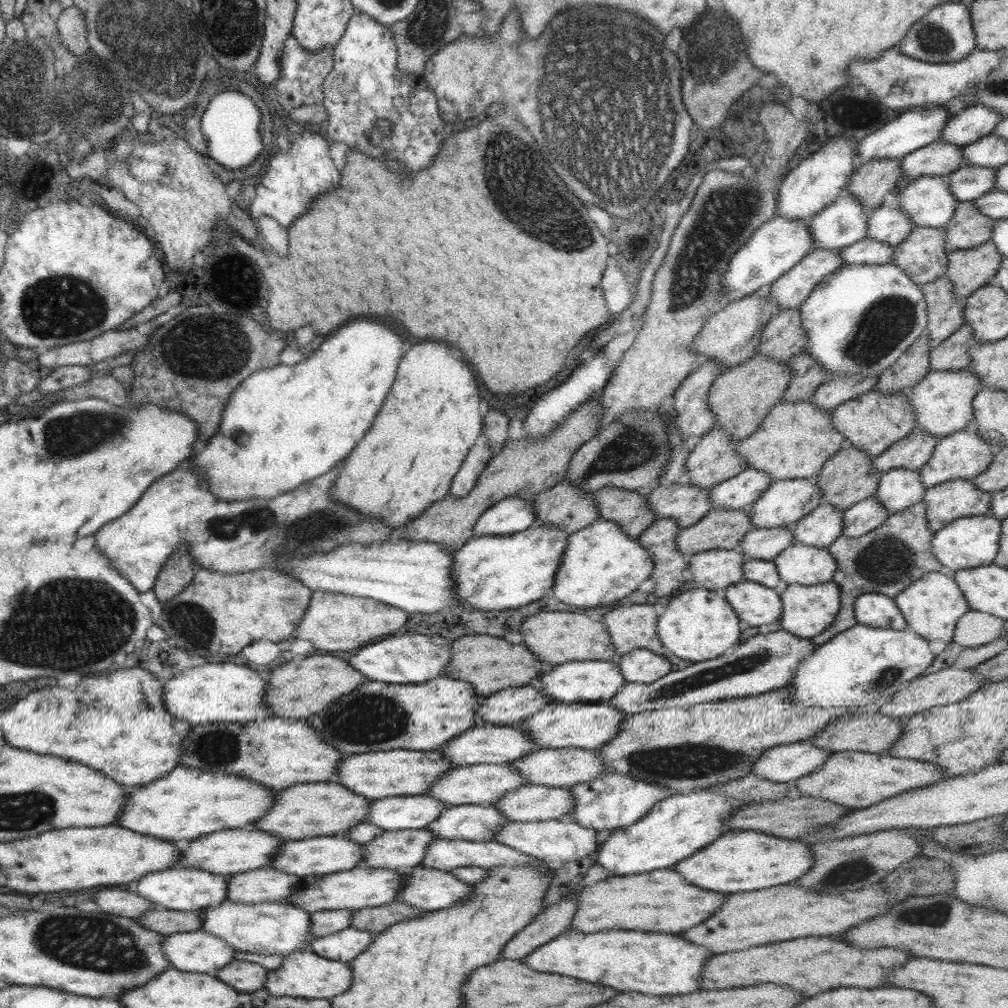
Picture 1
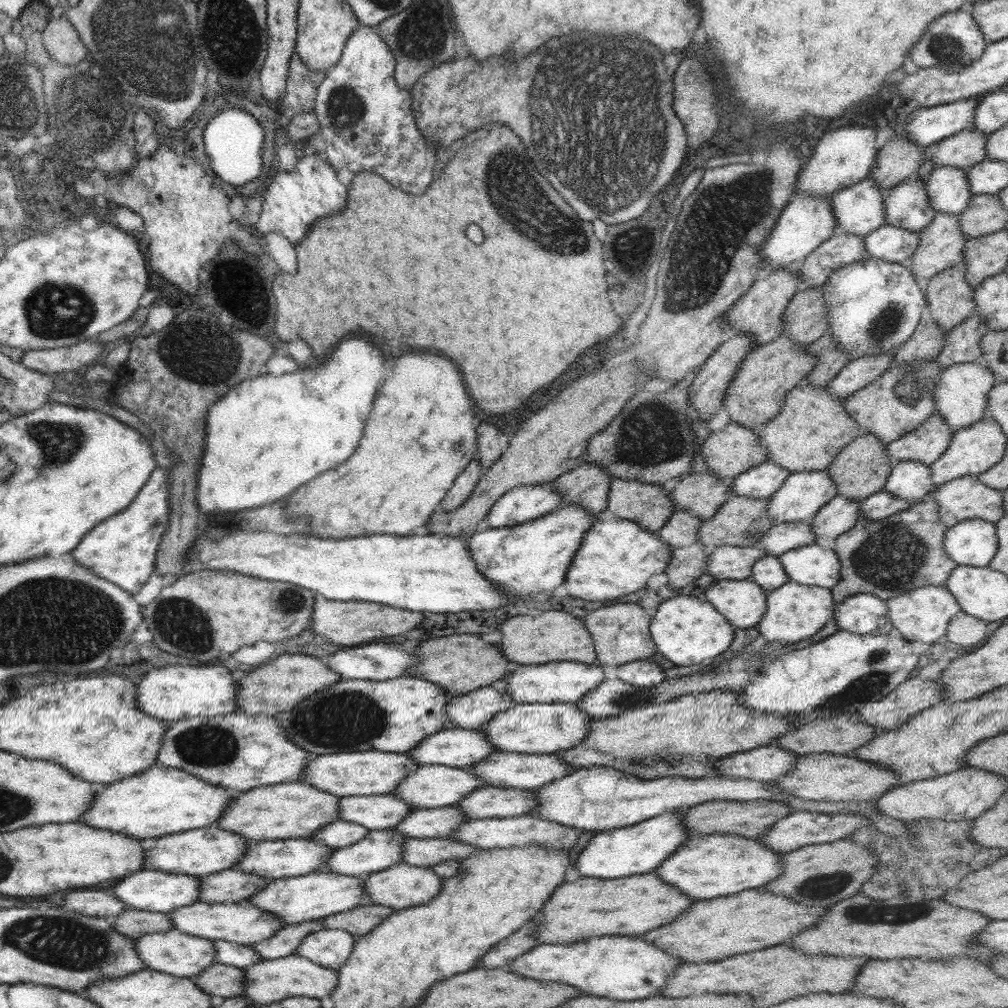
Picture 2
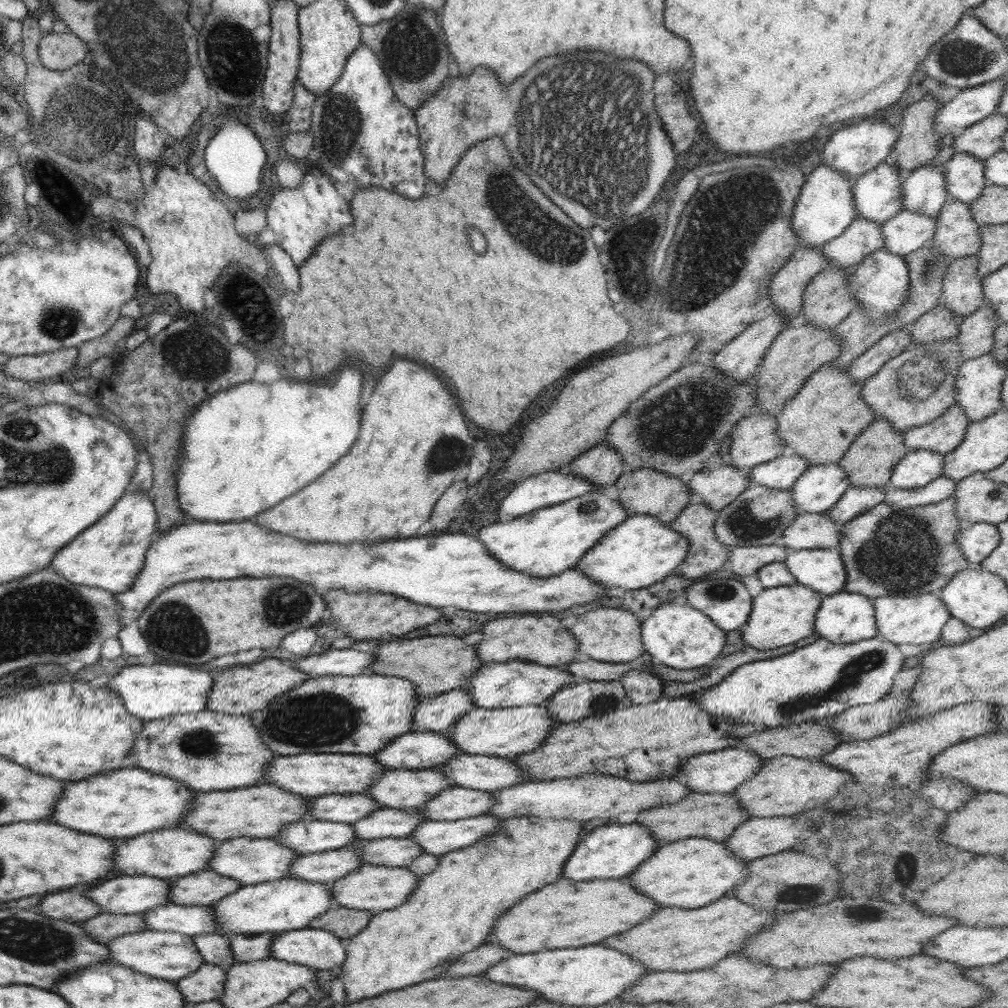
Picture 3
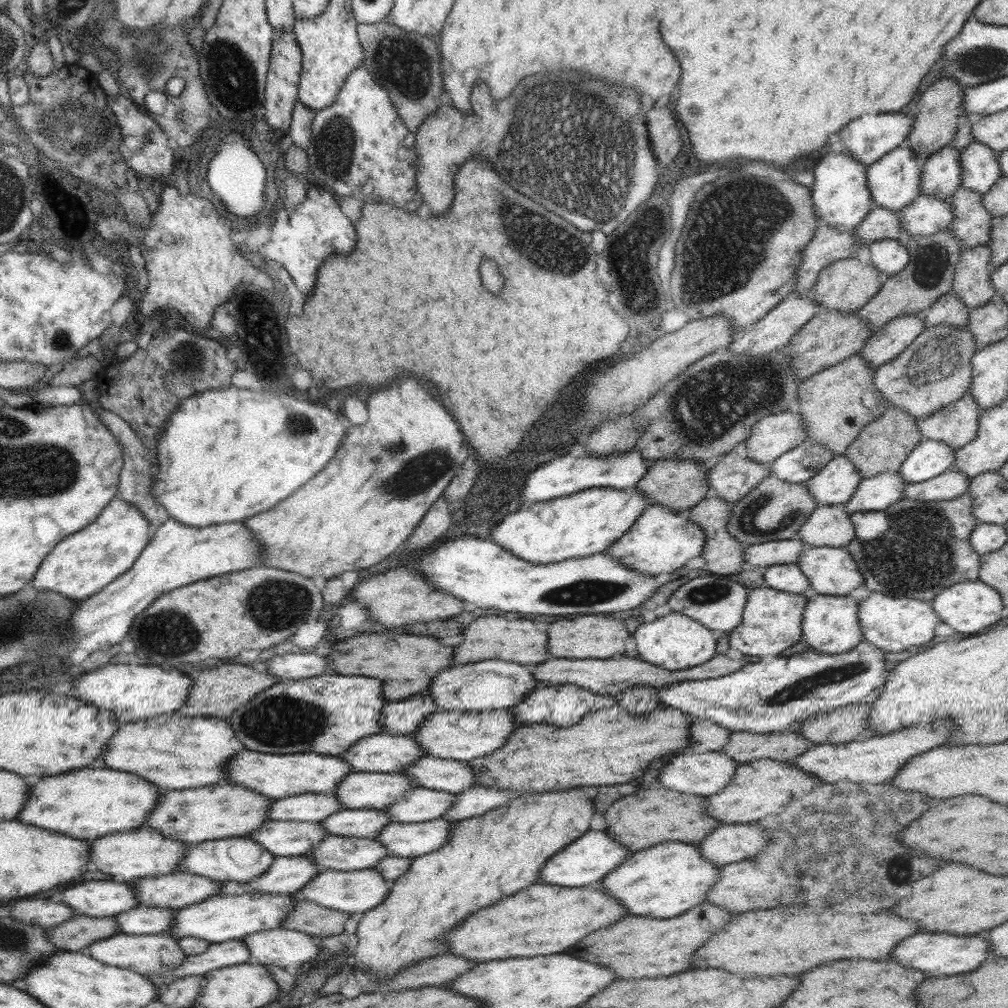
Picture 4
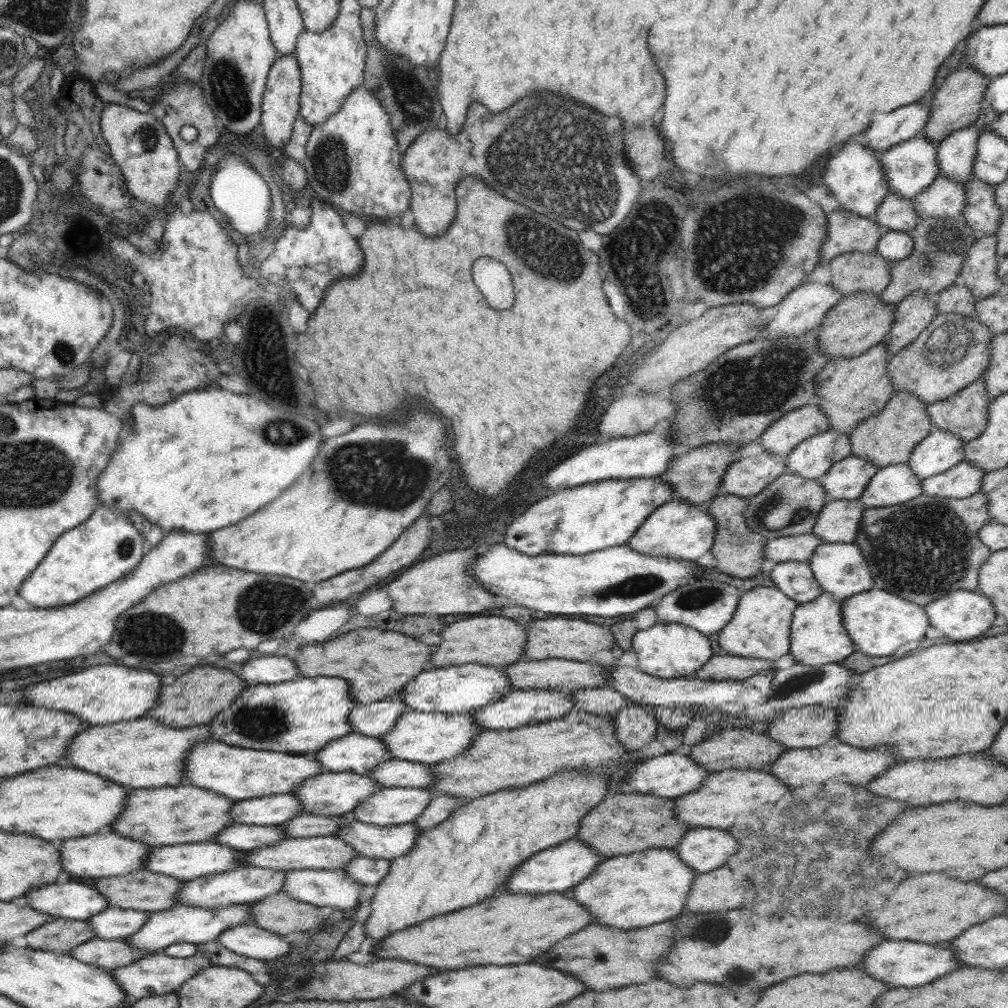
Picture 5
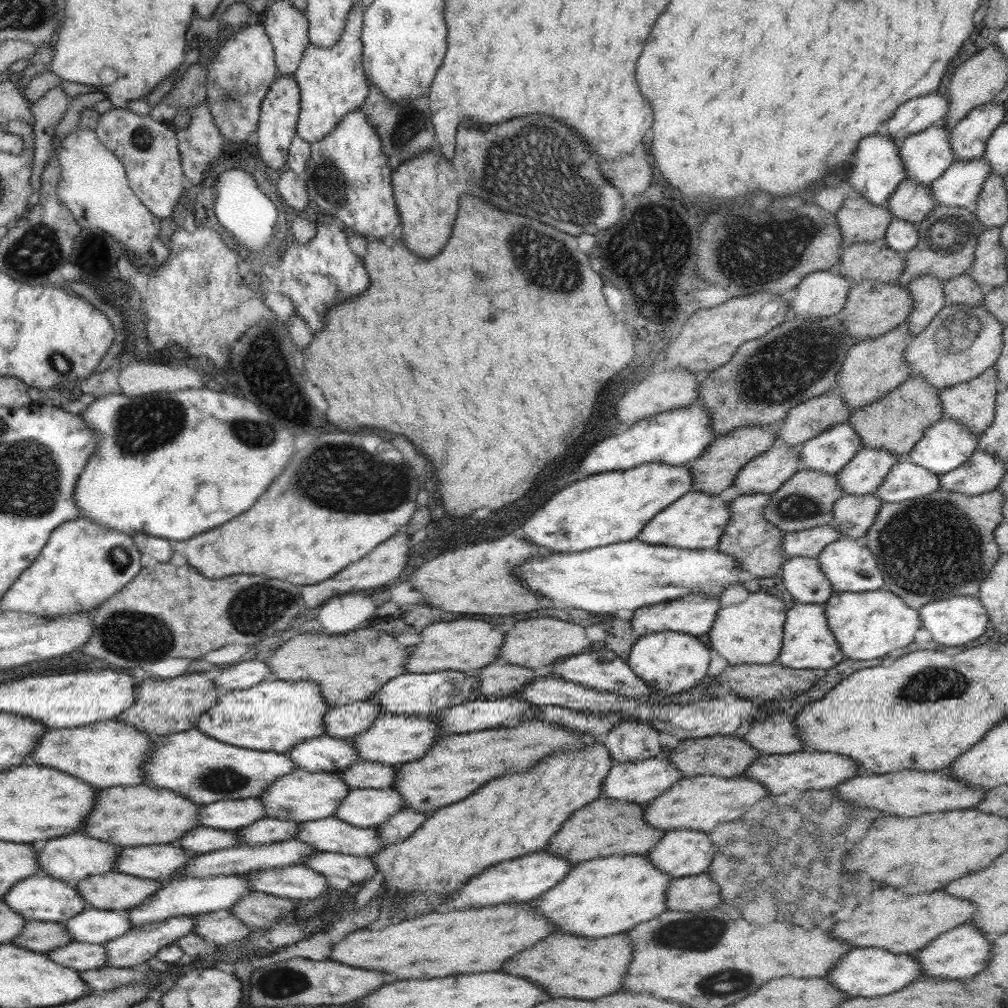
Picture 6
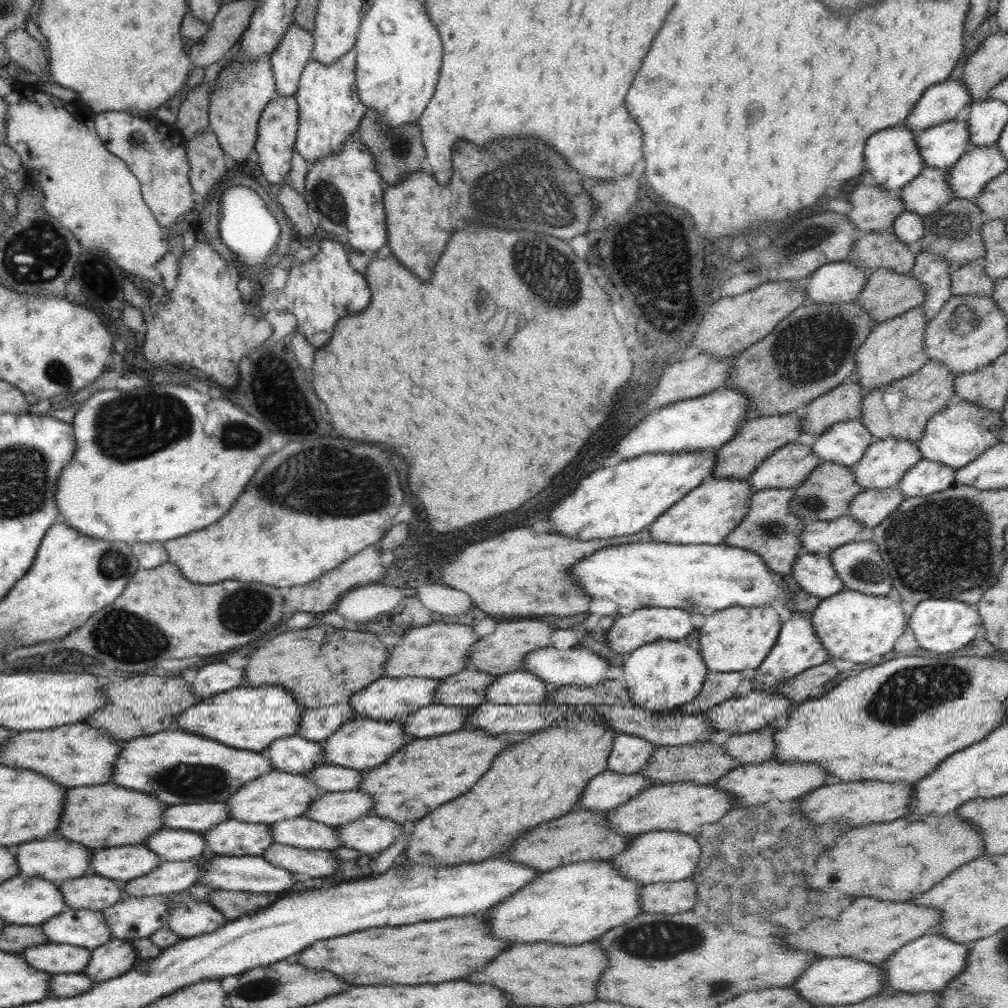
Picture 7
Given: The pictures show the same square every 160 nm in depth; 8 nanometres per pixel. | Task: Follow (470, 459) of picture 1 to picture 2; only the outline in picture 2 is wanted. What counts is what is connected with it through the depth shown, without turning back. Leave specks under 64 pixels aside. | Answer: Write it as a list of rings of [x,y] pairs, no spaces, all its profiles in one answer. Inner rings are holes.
[[[472,460],[456,477],[454,484],[448,489],[438,508],[443,512],[450,512],[458,508],[471,495],[483,474],[483,468],[479,460]]]

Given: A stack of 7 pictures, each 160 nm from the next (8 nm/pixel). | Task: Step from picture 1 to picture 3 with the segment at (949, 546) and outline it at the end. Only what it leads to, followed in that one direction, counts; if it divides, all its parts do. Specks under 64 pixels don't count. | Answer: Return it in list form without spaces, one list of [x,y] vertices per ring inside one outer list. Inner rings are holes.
[[[972,523],[957,534],[958,546],[973,567],[977,567],[998,546],[1000,539],[996,525],[990,523]]]

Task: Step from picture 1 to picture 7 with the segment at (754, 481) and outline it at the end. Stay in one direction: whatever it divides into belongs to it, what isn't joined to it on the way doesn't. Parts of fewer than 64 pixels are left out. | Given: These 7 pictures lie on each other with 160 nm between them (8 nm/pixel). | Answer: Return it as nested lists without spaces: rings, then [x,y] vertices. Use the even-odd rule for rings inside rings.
[[[856,419],[834,423],[825,433],[820,435],[812,448],[822,462],[832,461],[853,468],[875,439],[862,422]]]

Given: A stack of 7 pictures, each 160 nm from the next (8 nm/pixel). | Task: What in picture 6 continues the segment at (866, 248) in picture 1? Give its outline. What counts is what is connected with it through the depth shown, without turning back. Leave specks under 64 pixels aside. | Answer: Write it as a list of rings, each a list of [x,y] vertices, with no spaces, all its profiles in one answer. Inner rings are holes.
[[[984,158],[954,160],[943,176],[928,188],[938,205],[957,206],[974,212],[982,185],[990,173],[990,165]]]

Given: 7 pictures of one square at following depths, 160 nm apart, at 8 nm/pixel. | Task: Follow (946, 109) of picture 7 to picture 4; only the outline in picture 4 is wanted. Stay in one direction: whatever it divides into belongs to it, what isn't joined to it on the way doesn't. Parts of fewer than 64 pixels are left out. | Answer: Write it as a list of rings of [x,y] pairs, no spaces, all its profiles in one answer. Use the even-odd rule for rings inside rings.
[[[902,112],[866,114],[860,116],[858,120],[852,120],[840,132],[840,138],[842,138],[842,144],[846,148],[844,151],[867,168],[882,156],[887,155],[888,152],[903,146],[910,136],[912,125],[912,115],[905,115]]]

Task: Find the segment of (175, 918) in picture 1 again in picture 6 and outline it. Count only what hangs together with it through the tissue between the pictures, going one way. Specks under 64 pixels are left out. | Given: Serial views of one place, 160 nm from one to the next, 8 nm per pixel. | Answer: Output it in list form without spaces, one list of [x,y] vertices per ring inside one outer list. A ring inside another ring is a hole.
[[[27,920],[22,932],[13,938],[11,943],[32,952],[47,953],[72,941],[74,940],[67,933],[64,921]]]

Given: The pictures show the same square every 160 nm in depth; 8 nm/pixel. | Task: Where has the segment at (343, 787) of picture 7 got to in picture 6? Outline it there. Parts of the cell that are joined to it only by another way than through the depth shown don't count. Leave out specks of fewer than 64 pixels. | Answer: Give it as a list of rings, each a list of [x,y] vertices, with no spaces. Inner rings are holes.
[[[358,761],[347,769],[336,772],[350,789],[382,789],[390,787],[396,780],[397,769],[394,765],[377,762]]]

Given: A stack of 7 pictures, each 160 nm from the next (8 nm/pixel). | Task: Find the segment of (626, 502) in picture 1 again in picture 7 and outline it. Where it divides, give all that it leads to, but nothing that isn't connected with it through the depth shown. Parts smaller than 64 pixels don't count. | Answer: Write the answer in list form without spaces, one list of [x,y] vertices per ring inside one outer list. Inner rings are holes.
[[[792,413],[744,420],[736,436],[716,450],[715,467],[711,475],[725,479],[748,480],[758,465],[762,464],[776,449],[793,442],[797,436],[803,434],[801,419],[796,413]]]

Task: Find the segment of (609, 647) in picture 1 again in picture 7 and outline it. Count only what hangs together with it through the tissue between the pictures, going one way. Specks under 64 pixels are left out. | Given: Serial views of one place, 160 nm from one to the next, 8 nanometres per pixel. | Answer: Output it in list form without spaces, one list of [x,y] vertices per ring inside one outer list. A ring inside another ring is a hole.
[[[434,622],[408,630],[402,634],[402,641],[394,645],[388,654],[385,676],[400,678],[404,676],[423,676],[424,678],[443,679],[463,671],[468,659],[468,650],[479,641],[471,626],[462,624],[442,624]]]

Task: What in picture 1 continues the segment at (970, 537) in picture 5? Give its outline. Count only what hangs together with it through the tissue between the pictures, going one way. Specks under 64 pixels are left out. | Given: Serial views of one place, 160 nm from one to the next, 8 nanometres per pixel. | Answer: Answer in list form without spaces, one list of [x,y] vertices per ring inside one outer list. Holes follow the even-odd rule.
[[[920,501],[903,511],[891,514],[878,528],[868,534],[852,538],[840,535],[827,547],[837,564],[833,581],[841,590],[840,612],[831,626],[811,638],[816,647],[820,647],[821,643],[827,643],[833,636],[846,629],[857,626],[854,624],[852,610],[854,598],[867,593],[894,598],[912,584],[912,581],[927,572],[940,572],[943,564],[936,560],[932,552],[931,540],[934,535],[927,523],[925,504]]]

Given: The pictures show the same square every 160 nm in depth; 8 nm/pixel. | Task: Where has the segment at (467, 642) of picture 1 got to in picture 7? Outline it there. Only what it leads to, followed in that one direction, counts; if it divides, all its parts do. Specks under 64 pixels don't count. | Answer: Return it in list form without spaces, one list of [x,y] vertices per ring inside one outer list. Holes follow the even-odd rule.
[[[322,628],[294,630],[268,640],[250,654],[242,686],[283,686],[301,708],[310,709],[347,702],[355,692],[385,676],[391,647],[378,641],[372,632]]]

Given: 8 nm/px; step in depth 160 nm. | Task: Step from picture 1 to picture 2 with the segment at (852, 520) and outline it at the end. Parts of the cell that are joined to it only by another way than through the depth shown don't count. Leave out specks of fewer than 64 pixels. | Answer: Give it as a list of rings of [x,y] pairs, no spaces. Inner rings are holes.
[[[886,490],[878,491],[860,500],[859,518],[876,522],[888,518],[896,512],[906,510],[914,503],[914,501],[907,501],[899,496],[894,496]]]

